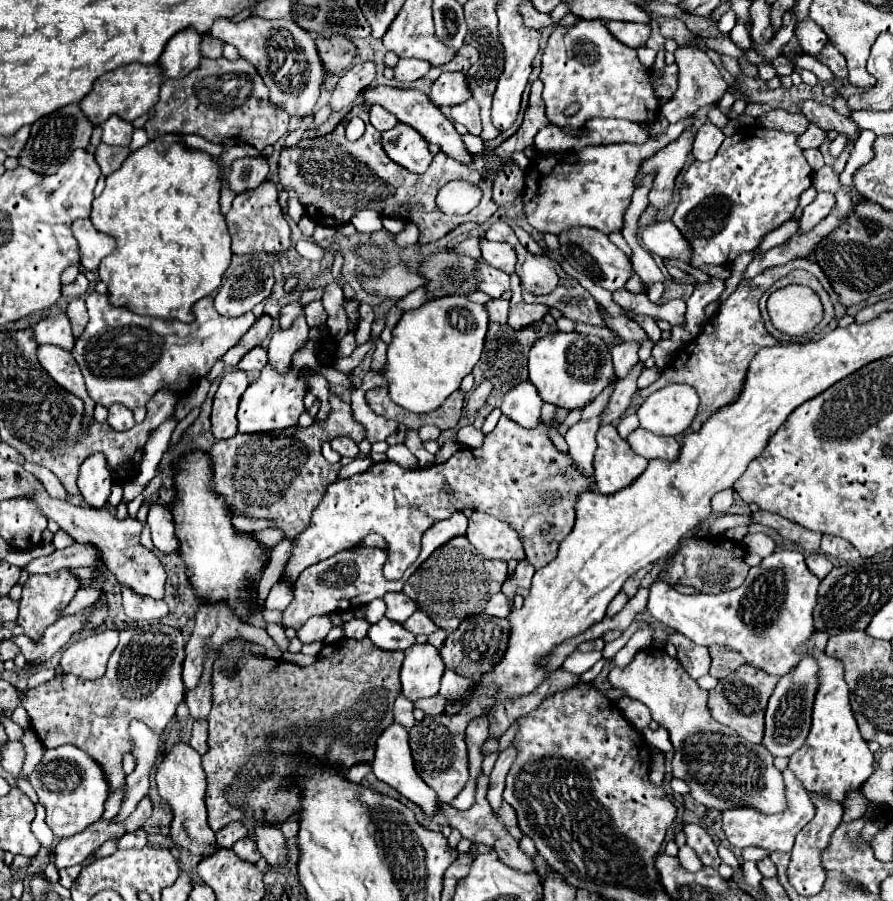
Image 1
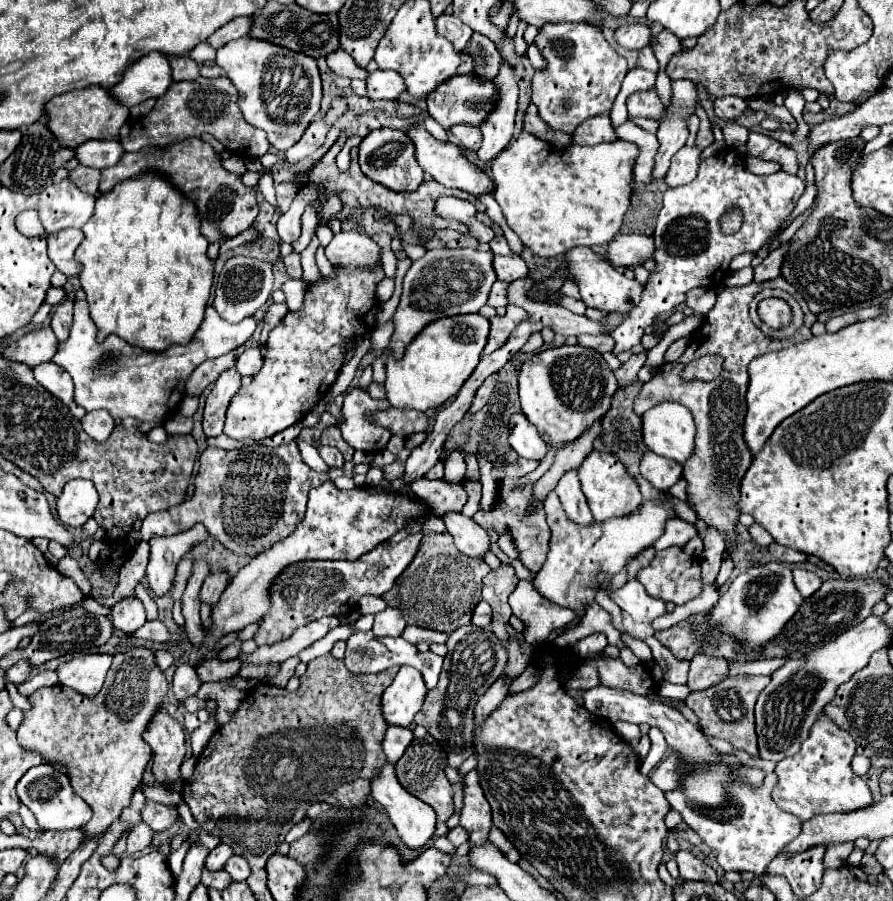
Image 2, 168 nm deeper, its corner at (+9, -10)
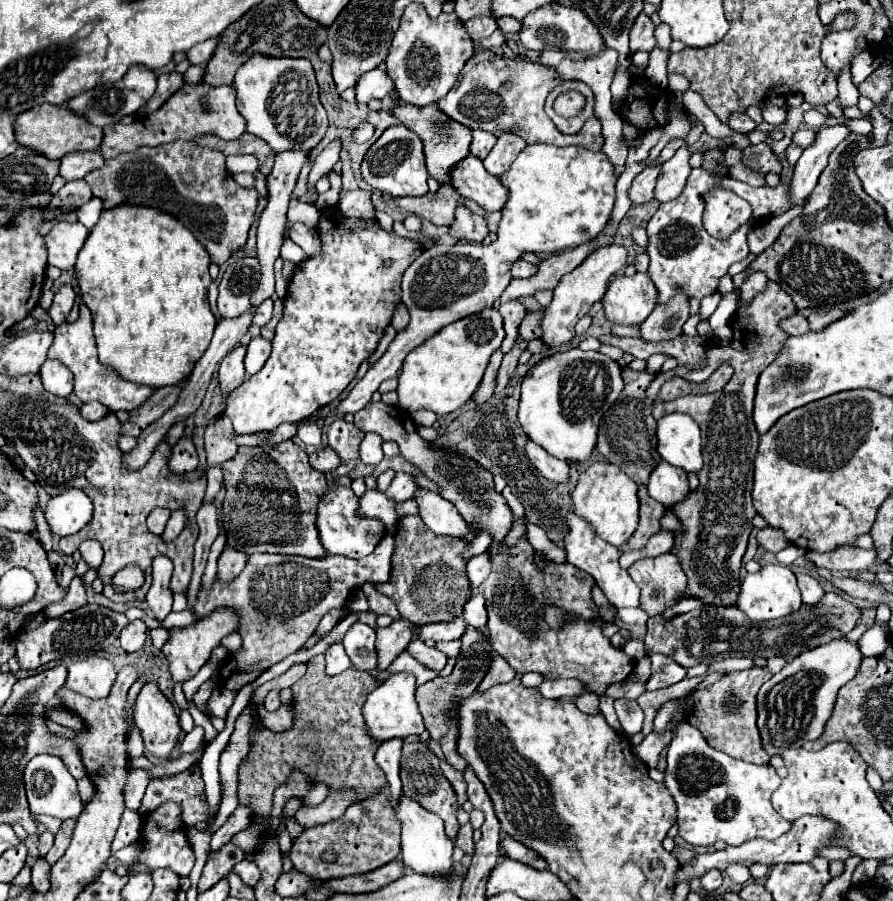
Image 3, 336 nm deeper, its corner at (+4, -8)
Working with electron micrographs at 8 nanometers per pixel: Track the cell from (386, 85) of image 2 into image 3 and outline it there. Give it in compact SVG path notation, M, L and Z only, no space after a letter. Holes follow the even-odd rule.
M375 68L369 70L367 74L363 74L357 82L357 102L369 102L373 98L385 98L389 92L395 90L393 80L389 78L389 74L383 68Z

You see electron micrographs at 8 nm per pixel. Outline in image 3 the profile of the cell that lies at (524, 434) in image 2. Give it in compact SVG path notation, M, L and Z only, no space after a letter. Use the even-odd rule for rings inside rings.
M527 440L525 452L533 466L551 482L565 482L569 478L569 464L565 460L559 460L551 454L547 454L539 444Z

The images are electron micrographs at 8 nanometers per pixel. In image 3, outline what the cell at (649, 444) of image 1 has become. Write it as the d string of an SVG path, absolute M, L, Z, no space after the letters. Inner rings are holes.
M661 462L651 472L647 488L649 488L651 498L655 498L663 506L671 508L677 502L681 502L681 498L685 498L685 494L689 492L687 472L677 466L671 466L669 462Z

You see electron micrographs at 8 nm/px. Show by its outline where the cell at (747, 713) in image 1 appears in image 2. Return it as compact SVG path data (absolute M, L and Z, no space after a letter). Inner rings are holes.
M770 676L726 678L708 690L690 692L686 698L686 706L698 716L698 722L706 736L722 738L722 740L730 742L736 750L744 750L750 756L758 756L756 732L754 732L754 704L756 704L758 694L766 688L768 682L770 682Z

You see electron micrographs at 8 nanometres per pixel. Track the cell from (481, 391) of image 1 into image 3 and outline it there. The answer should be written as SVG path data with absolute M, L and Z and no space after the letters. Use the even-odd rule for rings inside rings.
M517 342L517 344L513 346L513 350L503 356L503 362L501 362L501 368L499 368L499 374L497 374L495 392L501 392L501 390L507 386L509 378L513 376L513 370L515 370L515 366L517 366L517 360L519 360L521 352L525 350L525 346L527 346L525 342Z

